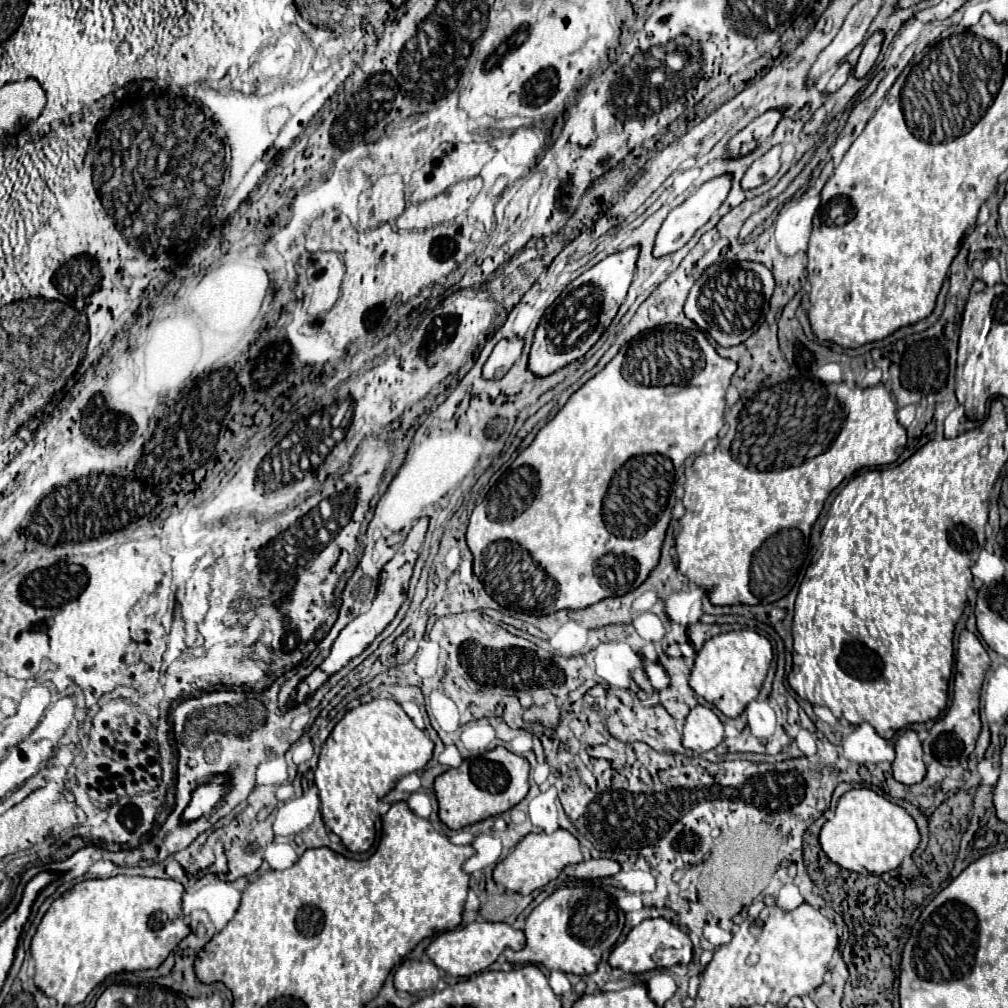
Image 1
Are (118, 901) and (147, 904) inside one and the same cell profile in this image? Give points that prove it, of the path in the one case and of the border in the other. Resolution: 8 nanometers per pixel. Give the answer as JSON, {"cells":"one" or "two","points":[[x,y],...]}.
{"cells":"one","points":[[133,899]]}

